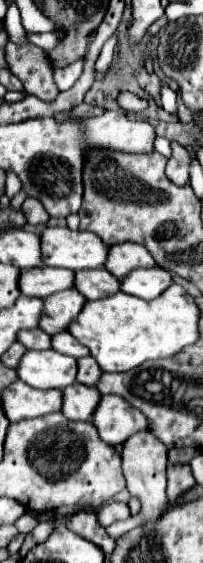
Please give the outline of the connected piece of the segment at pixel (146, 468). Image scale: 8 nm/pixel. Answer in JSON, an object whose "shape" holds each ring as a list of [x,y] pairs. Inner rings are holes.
{"shape":[[[139,431],[135,435],[131,435],[123,449],[121,449],[121,455],[123,455],[123,475],[127,479],[127,491],[133,493],[133,495],[145,495],[145,499],[141,501],[143,507],[139,511],[139,515],[135,517],[129,517],[125,521],[115,521],[113,525],[107,527],[107,535],[109,537],[121,537],[121,533],[127,533],[129,529],[137,527],[137,525],[143,525],[145,521],[155,521],[157,517],[161,517],[161,513],[165,513],[167,509],[167,495],[165,495],[165,467],[167,467],[167,447],[157,441],[157,437],[153,437],[153,433],[149,431]]]}

